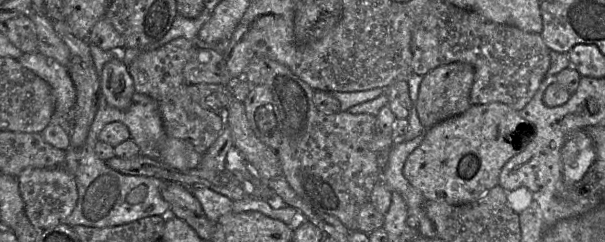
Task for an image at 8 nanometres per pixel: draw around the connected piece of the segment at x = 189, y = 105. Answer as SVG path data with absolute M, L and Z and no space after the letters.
M176 38L157 48L140 51L127 65L127 69L133 79L135 92L156 101L166 135L189 141L203 155L219 137L225 121L224 115L201 107L188 93L183 68L194 47L195 41Z

